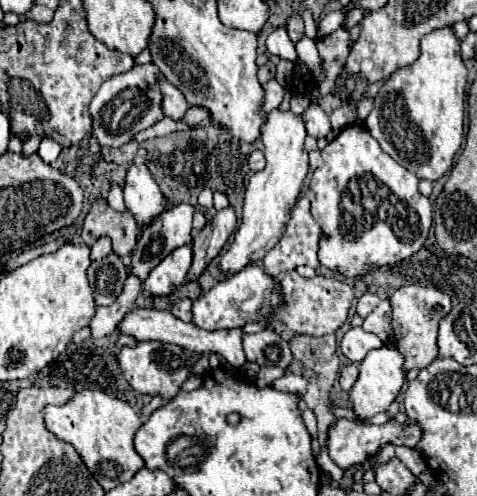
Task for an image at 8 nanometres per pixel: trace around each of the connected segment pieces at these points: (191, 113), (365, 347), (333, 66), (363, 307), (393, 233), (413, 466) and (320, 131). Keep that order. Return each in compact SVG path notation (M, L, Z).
M189 109L181 121L191 127L197 127L197 125L203 127L203 125L207 125L207 119L209 119L209 113L205 113L205 109Z
M351 327L341 339L341 351L351 363L361 363L371 349L383 347L383 341L375 333L363 331L363 327Z
M339 29L327 35L325 39L319 41L317 49L319 49L321 61L325 67L325 75L327 75L327 79L319 87L321 87L321 93L329 93L331 81L341 73L343 63L347 61L347 55L349 55L349 31Z
M365 293L365 295L361 295L359 301L357 301L357 315L365 319L365 317L379 305L379 301L381 301L381 299L379 299L375 293Z
M359 125L345 127L321 151L321 157L323 157L323 167L313 171L313 177L309 183L309 187L317 197L311 205L311 213L319 221L323 233L327 235L327 239L321 241L321 249L319 249L321 265L337 273L343 273L347 277L357 277L381 265L403 261L413 253L417 253L417 249L421 249L433 219L431 203L427 197L423 197L417 191L419 179L413 173L409 173L405 167L401 167L397 161L393 161L379 147L379 143L369 135L365 127L359 127Z
M397 447L397 449L395 449L395 457L397 457L417 479L421 477L423 471L427 471L427 463L425 463L423 455L421 455L419 451L415 451L415 449L401 449L401 447Z
M311 103L309 109L303 113L305 117L305 127L307 127L307 133L315 139L319 137L327 137L327 133L331 131L331 123L329 123L329 115L317 105L317 103Z

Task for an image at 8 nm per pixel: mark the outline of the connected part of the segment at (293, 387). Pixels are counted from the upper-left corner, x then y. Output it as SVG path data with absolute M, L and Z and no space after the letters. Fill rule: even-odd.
M287 371L283 377L273 381L273 387L279 391L289 391L289 393L305 393L307 387L307 379L303 375L295 375L291 371Z

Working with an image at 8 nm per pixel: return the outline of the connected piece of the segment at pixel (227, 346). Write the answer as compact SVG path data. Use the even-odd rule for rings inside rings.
M131 309L123 321L119 323L119 331L123 335L131 335L139 341L161 341L161 343L175 343L187 351L199 353L199 355L209 355L209 353L217 353L221 355L231 367L243 367L245 365L245 351L241 345L241 337L243 337L243 329L219 329L219 331L203 331L197 329L193 323L183 323L181 319L173 317L171 311L159 311L159 309Z

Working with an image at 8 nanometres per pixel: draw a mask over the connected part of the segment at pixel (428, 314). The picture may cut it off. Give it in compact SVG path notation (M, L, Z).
M405 285L391 295L391 307L393 307L391 327L393 327L395 345L405 359L403 371L407 373L411 369L423 369L429 363L433 363L437 359L437 345L435 345L437 325L439 325L439 319L445 317L445 313L449 313L451 309L449 295L445 295L435 287Z

